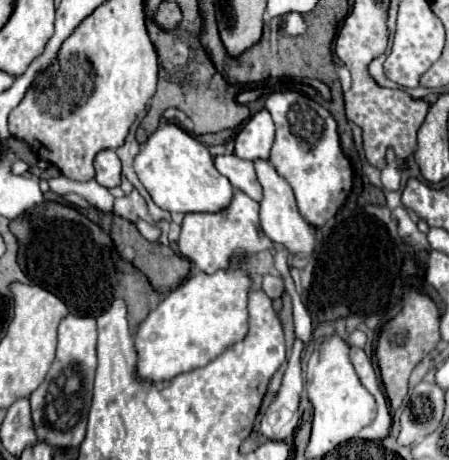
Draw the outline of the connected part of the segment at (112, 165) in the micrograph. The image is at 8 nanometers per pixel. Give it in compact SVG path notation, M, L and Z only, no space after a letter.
M103 149L95 157L95 179L103 187L115 187L121 181L121 161L113 149Z

